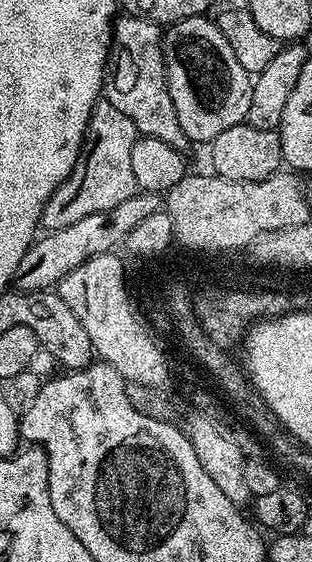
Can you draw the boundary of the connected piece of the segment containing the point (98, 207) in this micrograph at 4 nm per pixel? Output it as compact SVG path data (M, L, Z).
M104 98L98 99L97 105L94 106L93 113L89 119L89 128L85 131L83 167L80 169L80 172L82 171L81 181L78 182L77 189L62 204L54 203L52 205L51 216L53 212L52 227L54 229L66 228L68 224L79 222L91 214L111 211L113 207L119 206L121 202L125 202L139 192L135 182L135 174L131 171L131 150L138 138L139 133L135 122L131 122L131 118L127 118L127 114L123 114L120 110L115 110L115 106L111 106L109 100Z

